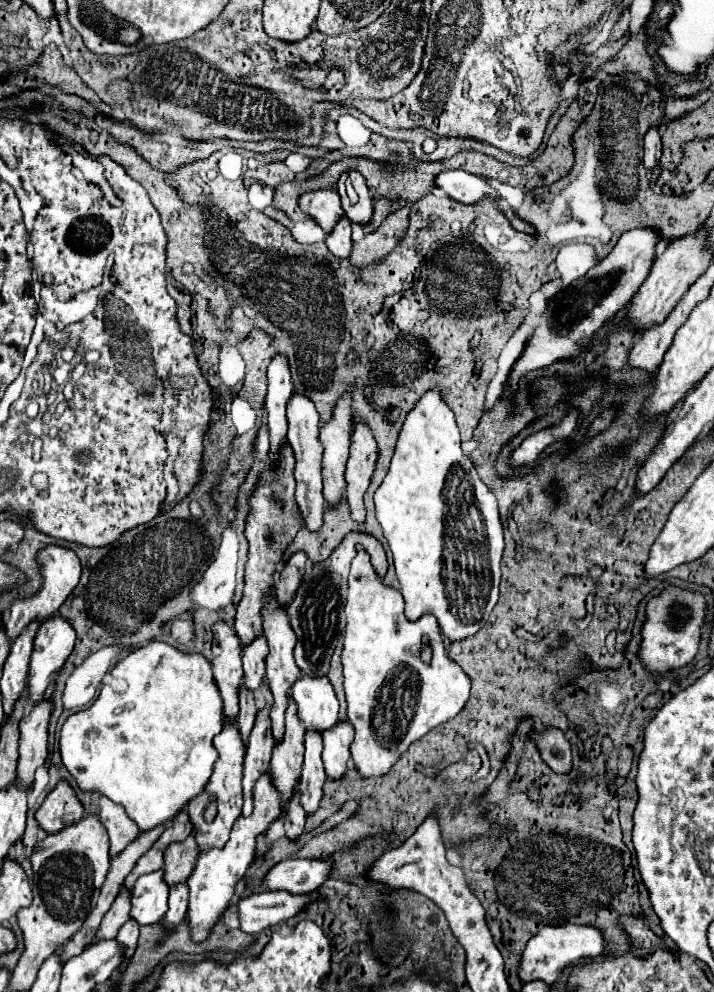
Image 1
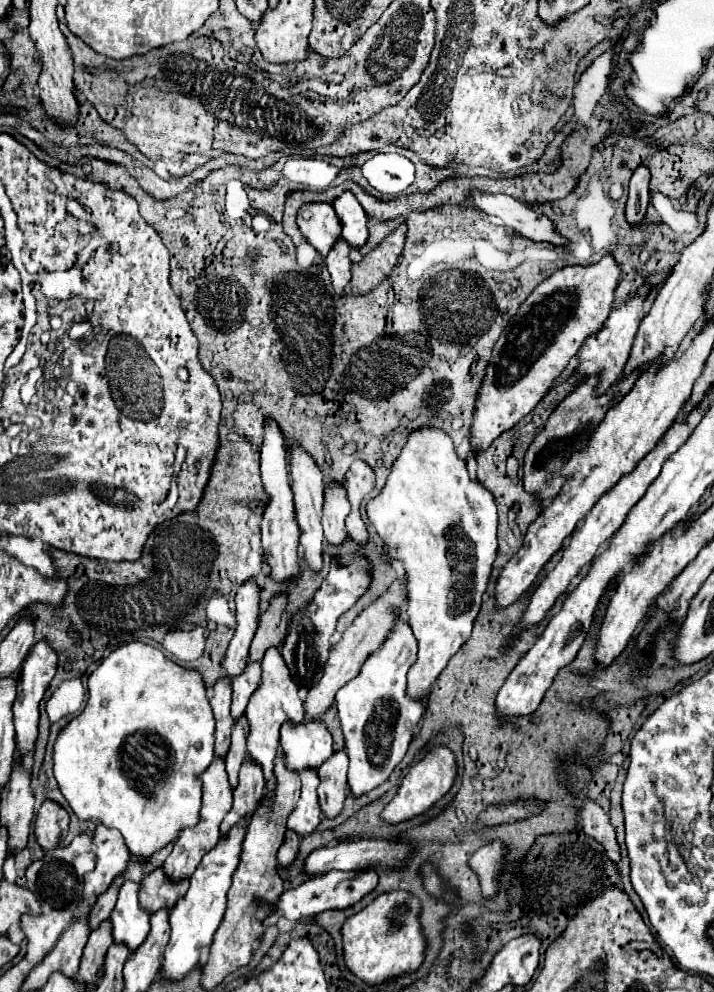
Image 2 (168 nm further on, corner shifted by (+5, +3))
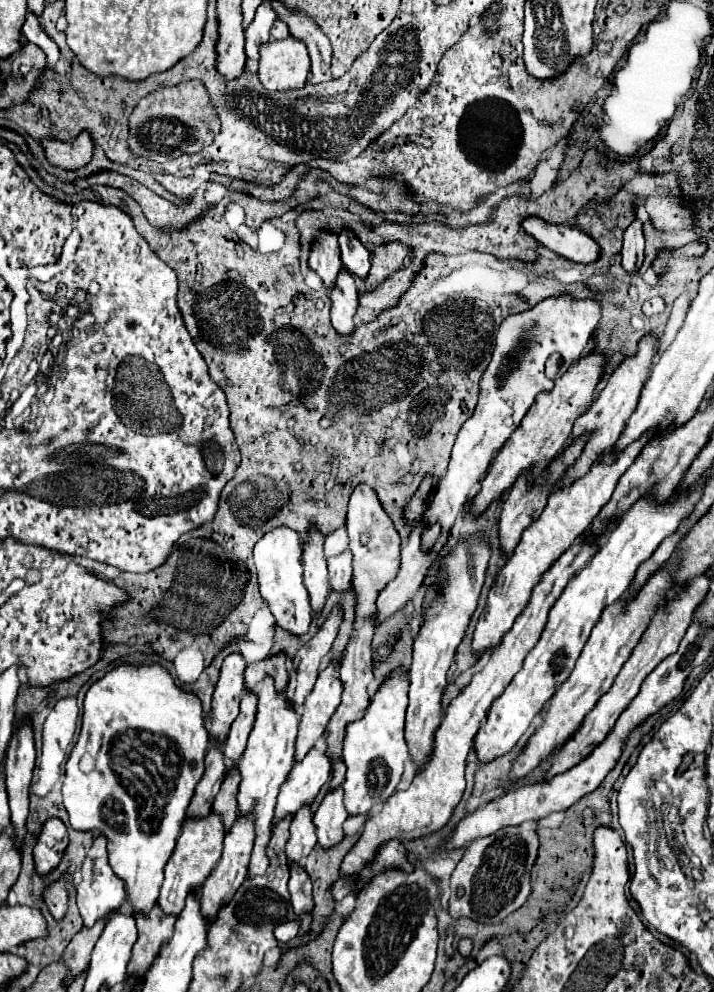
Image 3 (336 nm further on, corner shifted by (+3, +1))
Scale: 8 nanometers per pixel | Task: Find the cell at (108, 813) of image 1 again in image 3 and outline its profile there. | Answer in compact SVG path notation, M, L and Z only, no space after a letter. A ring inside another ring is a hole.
M104 835L94 839L94 847L90 847L80 873L82 873L82 881L76 887L76 901L78 901L80 915L84 919L84 925L90 927L100 917L106 917L110 911L118 911L126 899L126 883L112 871L108 863L108 839Z

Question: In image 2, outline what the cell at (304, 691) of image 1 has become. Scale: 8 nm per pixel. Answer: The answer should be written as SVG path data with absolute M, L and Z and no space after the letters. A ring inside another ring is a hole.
M324 721L282 725L280 749L288 771L318 769L332 755L332 735Z

